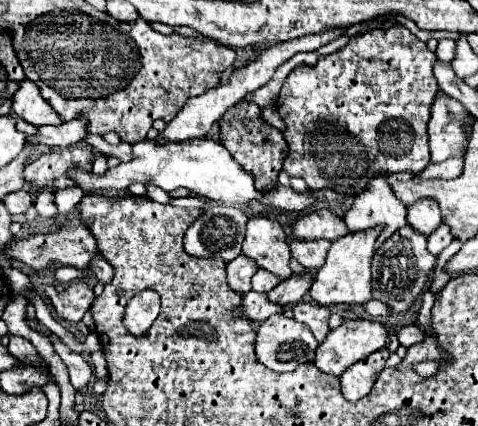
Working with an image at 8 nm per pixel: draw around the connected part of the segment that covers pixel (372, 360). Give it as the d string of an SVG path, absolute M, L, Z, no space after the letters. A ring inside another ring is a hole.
M381 348L373 354L369 354L367 358L359 360L357 364L349 366L349 370L345 370L341 374L343 398L349 402L357 402L363 396L367 396L371 392L373 384L377 382L381 370L385 368L387 358L389 358L389 350Z

